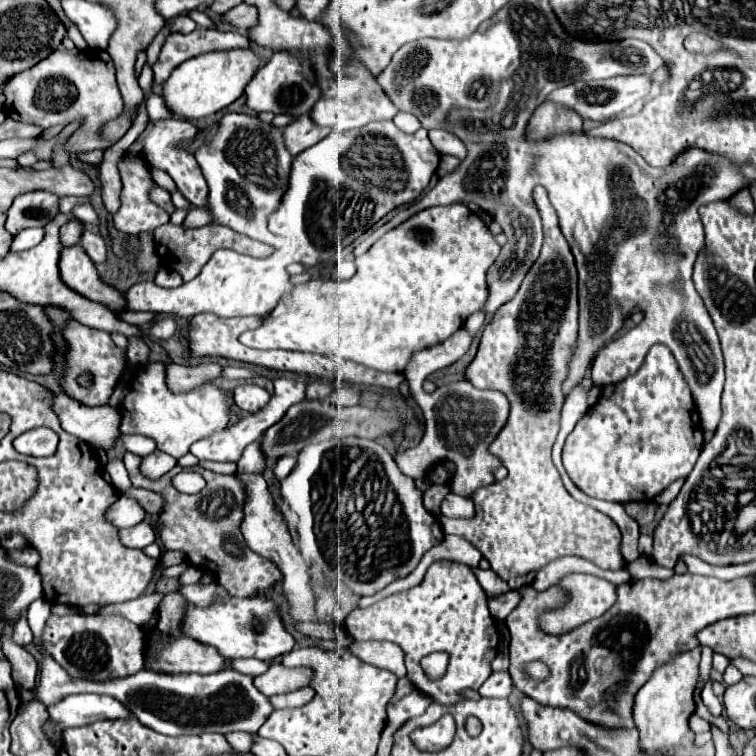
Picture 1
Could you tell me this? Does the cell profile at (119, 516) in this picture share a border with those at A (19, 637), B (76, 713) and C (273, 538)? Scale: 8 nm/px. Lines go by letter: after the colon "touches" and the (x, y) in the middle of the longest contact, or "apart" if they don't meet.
A: apart
B: apart
C: apart

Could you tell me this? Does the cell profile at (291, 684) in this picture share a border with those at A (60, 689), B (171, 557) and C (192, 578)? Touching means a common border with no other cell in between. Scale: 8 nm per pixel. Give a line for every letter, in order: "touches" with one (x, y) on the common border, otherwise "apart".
A: touches (259, 690)
B: apart
C: apart

